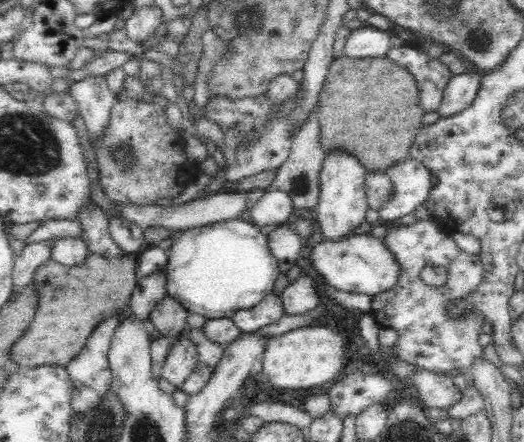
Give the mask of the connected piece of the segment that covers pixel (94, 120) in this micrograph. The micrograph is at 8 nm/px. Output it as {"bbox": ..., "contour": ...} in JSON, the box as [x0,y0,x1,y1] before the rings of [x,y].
{"bbox":[66,75,117,137],"contour":[[[87,75],[73,81],[66,91],[75,103],[90,135],[100,137],[109,118],[111,107],[117,102],[108,87],[106,75]]]}

